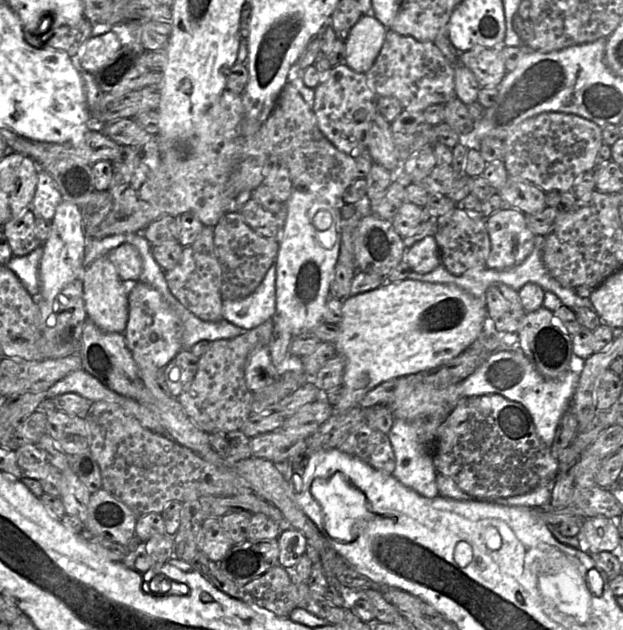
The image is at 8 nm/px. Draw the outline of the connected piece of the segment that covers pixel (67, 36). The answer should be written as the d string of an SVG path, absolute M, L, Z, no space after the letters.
M44 17L38 24L22 26L25 40L38 49L62 50L70 58L75 57L79 49L92 37L93 24L83 19L74 26L51 26L51 19Z

